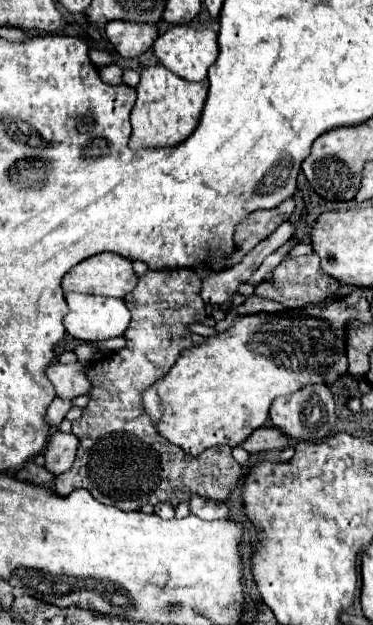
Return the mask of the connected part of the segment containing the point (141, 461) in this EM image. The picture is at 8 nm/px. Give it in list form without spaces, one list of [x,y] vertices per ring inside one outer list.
[[[161,268],[147,270],[133,292],[129,292],[123,300],[133,316],[129,328],[125,330],[125,348],[119,352],[101,356],[85,366],[85,376],[91,382],[89,388],[89,404],[83,408],[83,416],[73,422],[73,434],[79,438],[79,448],[71,470],[59,474],[55,478],[55,490],[59,496],[67,496],[77,488],[85,488],[91,496],[107,506],[115,506],[119,510],[139,510],[143,504],[159,504],[169,502],[177,508],[181,502],[189,502],[193,496],[201,496],[205,500],[223,502],[229,492],[237,486],[241,478],[241,466],[231,456],[231,446],[215,446],[199,456],[189,456],[181,448],[165,442],[155,426],[149,422],[141,406],[141,394],[145,388],[163,378],[165,372],[171,370],[175,360],[183,350],[193,348],[191,340],[191,322],[201,322],[205,318],[205,302],[199,296],[201,278],[189,268]]]

